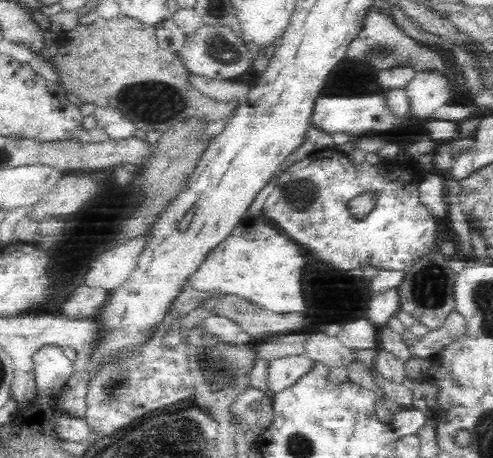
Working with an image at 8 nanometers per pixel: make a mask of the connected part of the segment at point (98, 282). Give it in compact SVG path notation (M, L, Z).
M148 234L136 236L134 240L100 254L85 274L83 285L109 292L128 280L144 250Z

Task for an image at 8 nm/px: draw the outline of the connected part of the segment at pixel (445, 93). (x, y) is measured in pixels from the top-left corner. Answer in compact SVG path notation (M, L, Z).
M416 73L404 92L410 118L432 118L436 110L450 102L447 80L436 73Z

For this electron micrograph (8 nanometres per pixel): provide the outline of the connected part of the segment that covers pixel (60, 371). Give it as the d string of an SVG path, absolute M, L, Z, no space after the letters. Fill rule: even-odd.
M45 344L32 355L36 389L47 387L57 395L61 394L62 386L73 374L73 362L62 353L62 349Z

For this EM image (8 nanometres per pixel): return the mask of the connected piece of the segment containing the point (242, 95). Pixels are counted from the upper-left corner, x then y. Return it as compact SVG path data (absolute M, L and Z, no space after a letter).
M189 73L188 82L202 94L218 101L244 102L250 87L239 82L211 79L205 76Z

